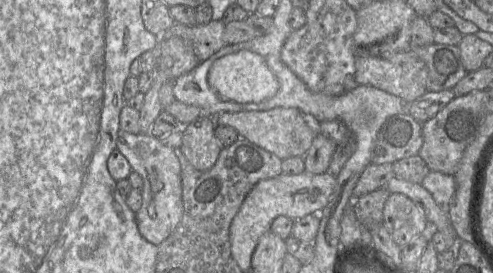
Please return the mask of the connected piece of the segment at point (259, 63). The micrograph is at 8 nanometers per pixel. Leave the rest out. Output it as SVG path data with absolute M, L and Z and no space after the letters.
M240 50L216 59L208 72L208 84L223 100L236 103L260 103L276 94L279 82L264 58L249 50Z

